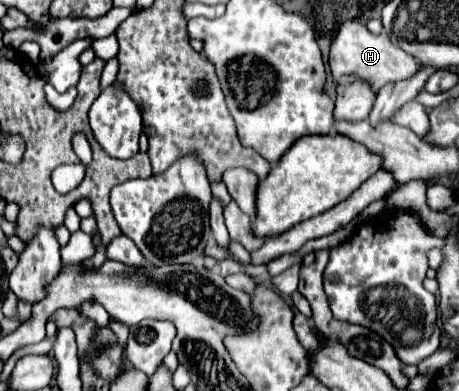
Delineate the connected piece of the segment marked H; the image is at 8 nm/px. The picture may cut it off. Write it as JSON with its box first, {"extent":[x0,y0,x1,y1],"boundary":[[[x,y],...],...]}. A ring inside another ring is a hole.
{"extent":[328,21,418,89],"boundary":[[[346,21],[332,45],[330,45],[330,55],[328,55],[328,65],[332,69],[332,77],[336,83],[342,81],[354,81],[354,79],[368,79],[372,81],[374,89],[380,89],[386,83],[408,79],[418,71],[418,61],[412,55],[406,55],[400,47],[394,47],[390,39],[386,39],[386,33],[372,35],[362,23],[358,21]]]}

